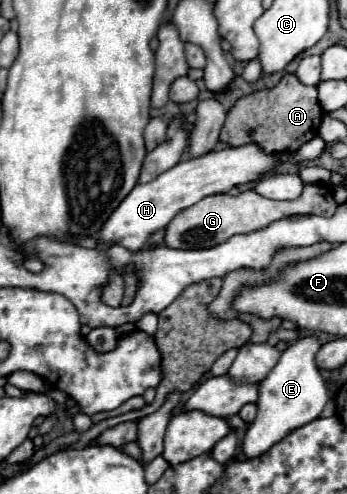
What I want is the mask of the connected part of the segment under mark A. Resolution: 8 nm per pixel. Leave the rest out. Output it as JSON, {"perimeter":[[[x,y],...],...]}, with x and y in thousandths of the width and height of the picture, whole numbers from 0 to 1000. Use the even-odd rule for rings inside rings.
{"perimeter":[[[821,148],[793,176],[735,184],[671,213],[637,261],[637,285],[666,298],[735,289],[758,302],[758,310],[850,310],[867,294],[914,277],[925,237],[931,221],[914,204],[914,176],[873,172],[850,152]],[[741,237],[746,253],[781,269],[741,269]]]}

